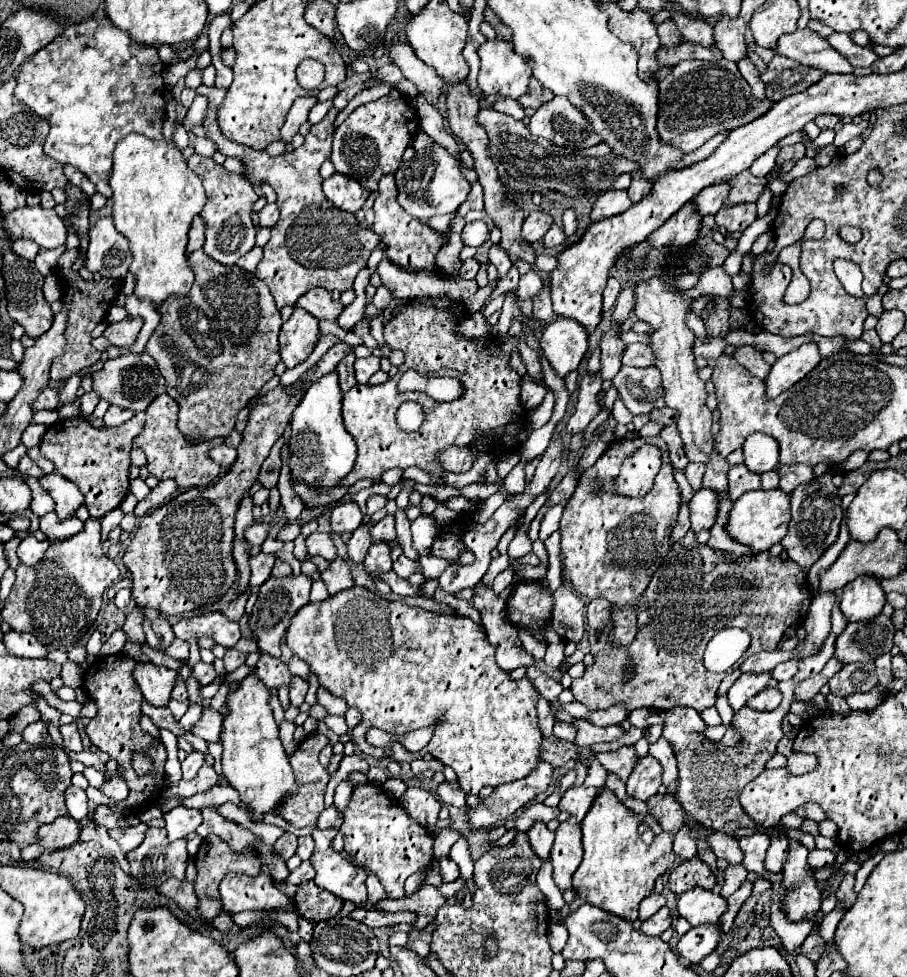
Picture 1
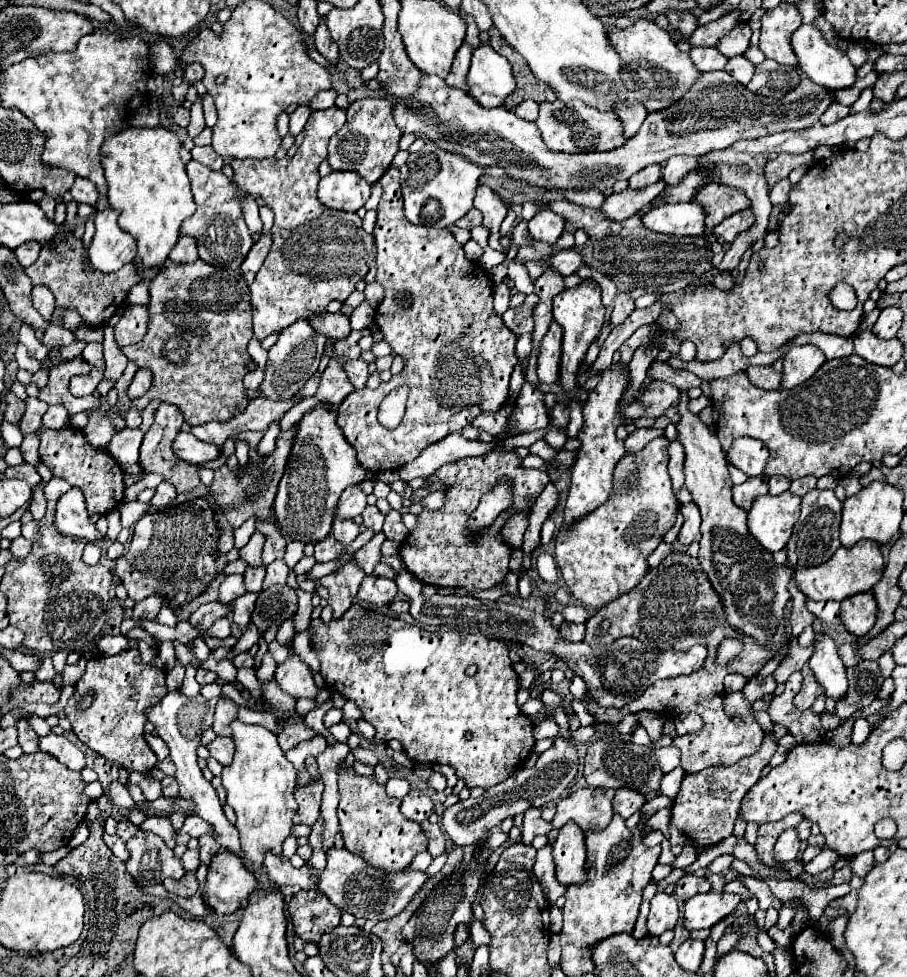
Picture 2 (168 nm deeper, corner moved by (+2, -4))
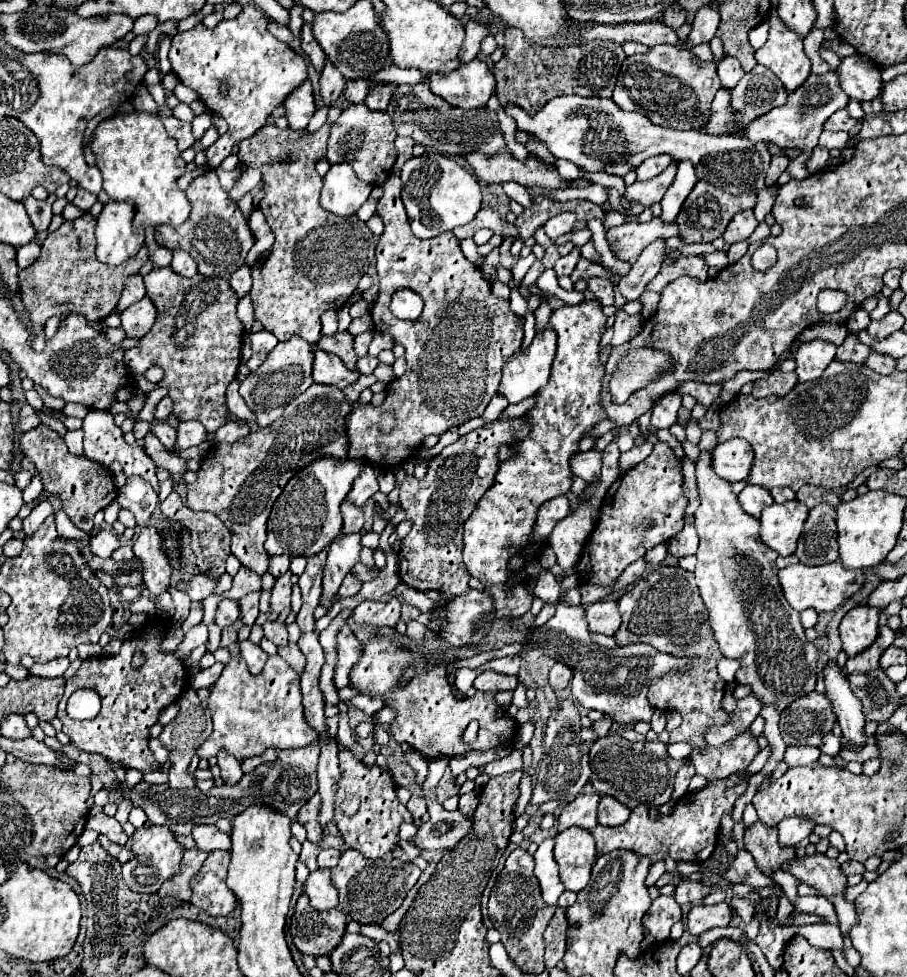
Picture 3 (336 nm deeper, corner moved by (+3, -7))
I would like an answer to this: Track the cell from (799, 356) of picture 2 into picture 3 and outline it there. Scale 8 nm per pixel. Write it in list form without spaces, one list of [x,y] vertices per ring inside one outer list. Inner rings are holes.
[[[820,339],[802,343],[794,355],[794,359],[798,363],[796,375],[798,375],[800,383],[818,379],[824,373],[824,369],[834,361],[834,355],[836,355],[834,343],[820,341]]]

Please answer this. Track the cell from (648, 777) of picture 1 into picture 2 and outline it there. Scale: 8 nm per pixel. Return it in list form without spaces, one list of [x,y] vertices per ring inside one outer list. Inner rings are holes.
[[[617,790],[613,798],[613,812],[621,814],[623,818],[629,818],[631,814],[639,812],[645,804],[645,796],[637,790]]]

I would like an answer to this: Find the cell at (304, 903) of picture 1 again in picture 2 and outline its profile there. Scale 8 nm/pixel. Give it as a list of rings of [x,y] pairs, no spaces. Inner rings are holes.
[[[319,890],[297,892],[287,910],[297,936],[305,942],[317,942],[323,932],[329,932],[329,928],[335,928],[341,920],[341,910]]]

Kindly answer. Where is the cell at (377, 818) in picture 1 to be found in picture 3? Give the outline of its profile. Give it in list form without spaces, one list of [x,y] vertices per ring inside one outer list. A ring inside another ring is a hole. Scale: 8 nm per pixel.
[[[338,751],[340,765],[340,781],[334,799],[334,821],[342,839],[348,847],[360,851],[368,859],[380,859],[384,853],[392,851],[398,845],[398,827],[402,823],[412,823],[410,811],[398,801],[396,785],[392,775],[378,765],[366,767],[358,761],[352,751]]]

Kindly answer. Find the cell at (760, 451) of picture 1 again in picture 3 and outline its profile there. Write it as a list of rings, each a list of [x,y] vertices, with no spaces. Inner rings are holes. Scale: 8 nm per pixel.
[[[730,439],[712,449],[712,469],[728,483],[748,477],[752,467],[752,447],[746,439]]]

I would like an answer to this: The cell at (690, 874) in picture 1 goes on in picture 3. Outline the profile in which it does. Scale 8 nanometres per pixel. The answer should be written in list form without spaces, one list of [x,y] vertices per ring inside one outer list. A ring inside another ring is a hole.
[[[680,881],[678,887],[676,887],[674,897],[680,905],[686,905],[686,903],[702,901],[708,893],[710,893],[710,887],[700,883],[700,881]]]

